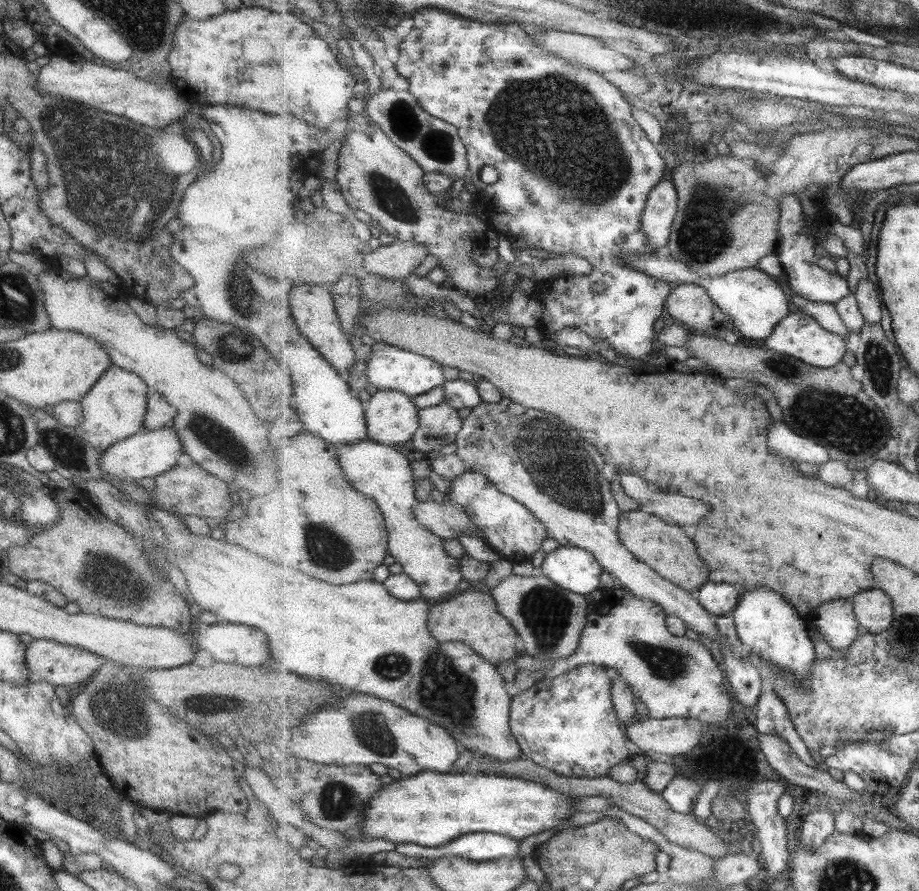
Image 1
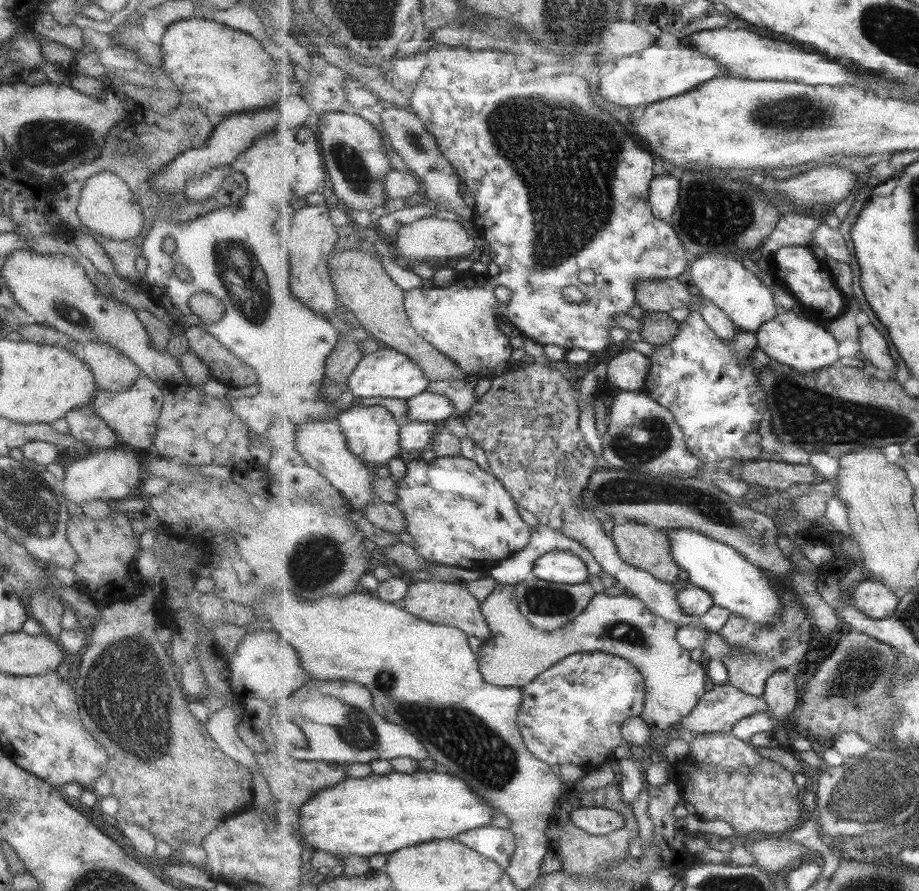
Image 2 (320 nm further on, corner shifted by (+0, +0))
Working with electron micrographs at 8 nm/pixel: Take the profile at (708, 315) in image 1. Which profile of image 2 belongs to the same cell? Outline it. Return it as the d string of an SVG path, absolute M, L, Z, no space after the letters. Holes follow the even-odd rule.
M686 278L655 279L639 282L636 301L643 311L669 313L676 308L694 308L695 297L687 290Z

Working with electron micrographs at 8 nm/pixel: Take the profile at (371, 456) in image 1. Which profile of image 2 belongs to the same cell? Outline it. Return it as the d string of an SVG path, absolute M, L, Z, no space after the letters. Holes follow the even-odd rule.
M337 418L319 420L319 422L315 420L315 422L307 422L298 426L296 447L307 465L328 478L330 483L350 501L351 506L364 514L364 506L376 503L378 500L372 489L372 482L376 476L372 466L367 466L365 460L361 461L359 456L355 456L350 451L347 436L343 433L343 428Z

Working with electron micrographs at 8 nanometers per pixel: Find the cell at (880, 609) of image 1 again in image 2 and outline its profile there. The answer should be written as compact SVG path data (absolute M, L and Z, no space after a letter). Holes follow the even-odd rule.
M865 579L858 584L852 594L855 606L870 619L889 618L898 610L900 598L883 582Z

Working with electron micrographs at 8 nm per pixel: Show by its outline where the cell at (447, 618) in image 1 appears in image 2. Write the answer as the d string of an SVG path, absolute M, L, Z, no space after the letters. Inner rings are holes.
M431 579L417 581L408 586L407 594L402 598L401 605L407 612L426 619L427 622L460 628L468 635L476 636L485 642L491 634L490 626L482 613L482 601L464 584L450 583L443 580Z

